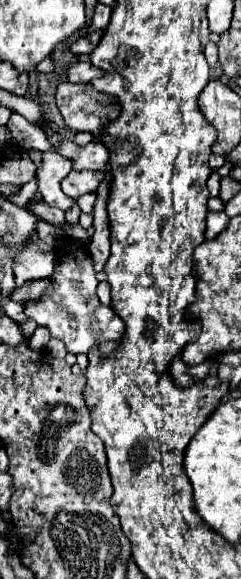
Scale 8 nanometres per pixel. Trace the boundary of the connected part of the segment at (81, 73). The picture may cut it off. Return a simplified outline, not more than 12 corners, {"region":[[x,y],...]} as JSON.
{"region":[[76,63],[68,69],[70,83],[90,83],[106,71],[92,63]]}

